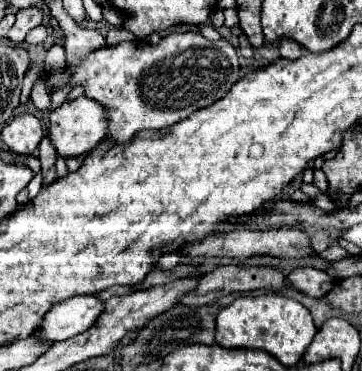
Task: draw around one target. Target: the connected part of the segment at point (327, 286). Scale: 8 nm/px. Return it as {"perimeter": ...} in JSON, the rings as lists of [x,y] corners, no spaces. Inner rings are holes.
{"perimeter":[[[299,267],[299,269],[293,269],[287,275],[287,279],[289,279],[289,283],[297,291],[301,291],[301,293],[305,293],[309,297],[315,297],[315,299],[323,297],[333,287],[333,279],[325,271],[319,271],[315,267]]]}

